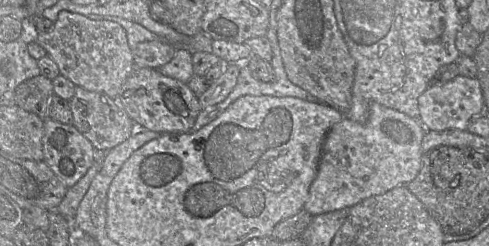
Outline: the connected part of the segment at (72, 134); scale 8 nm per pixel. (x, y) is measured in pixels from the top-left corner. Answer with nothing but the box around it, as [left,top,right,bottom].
[43,119,94,188]

